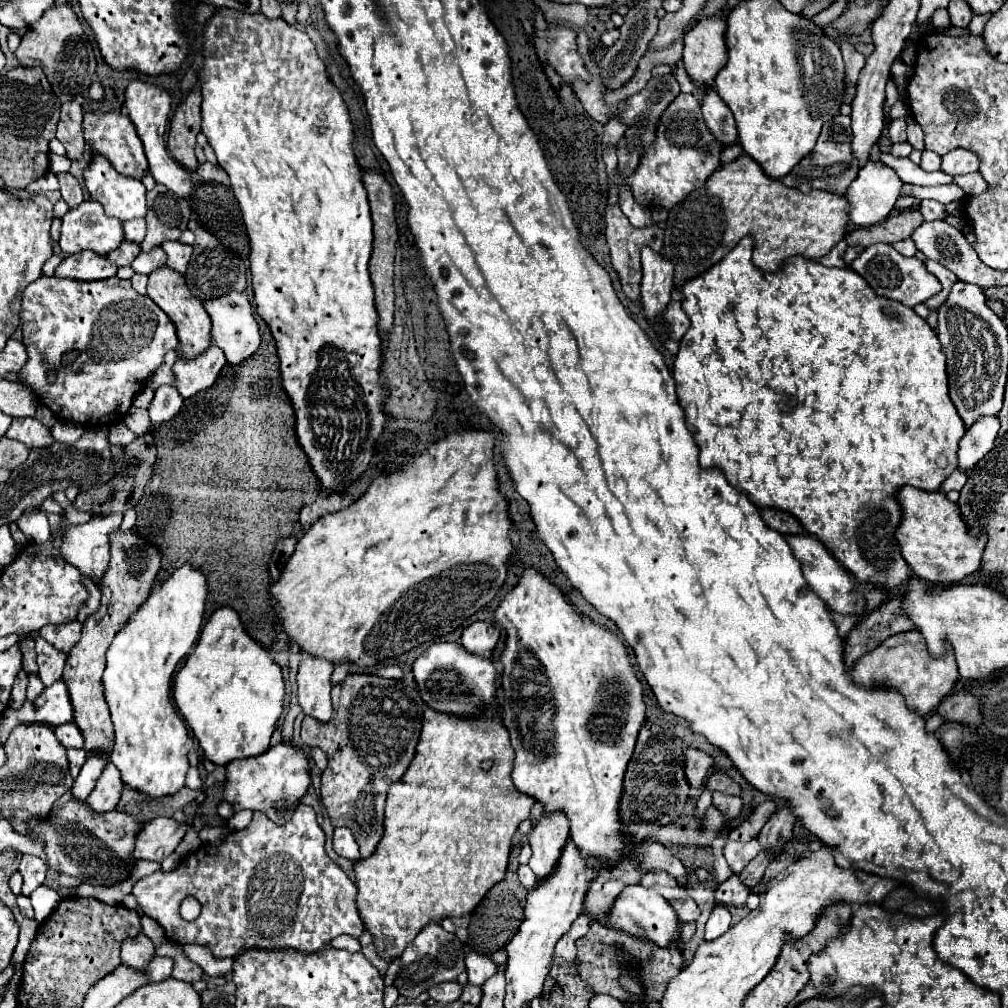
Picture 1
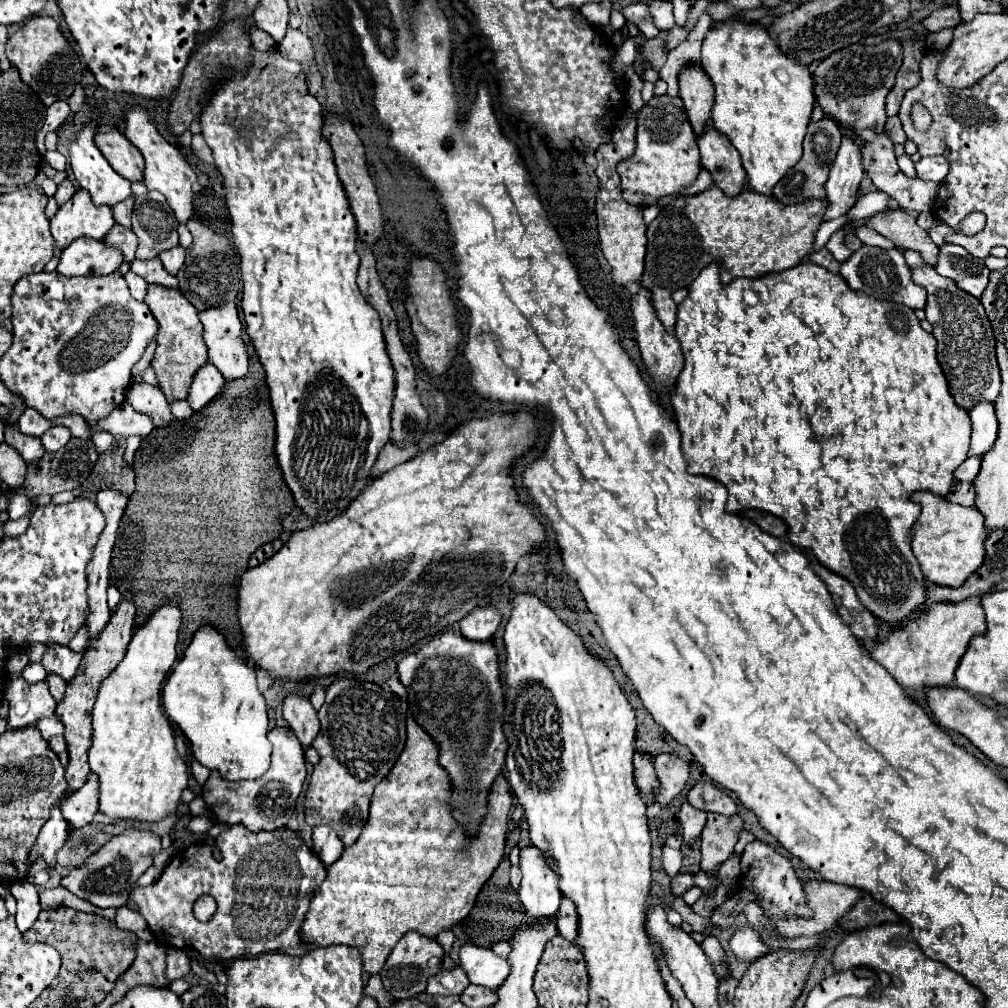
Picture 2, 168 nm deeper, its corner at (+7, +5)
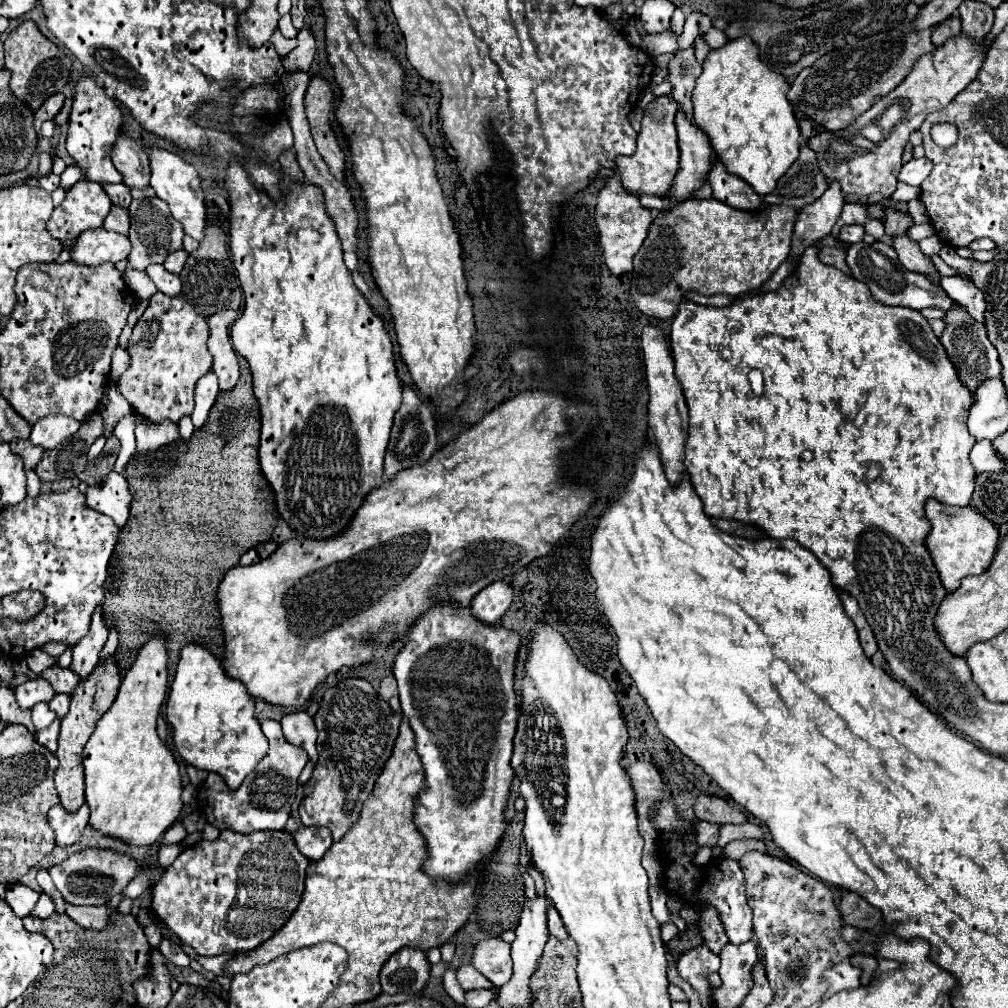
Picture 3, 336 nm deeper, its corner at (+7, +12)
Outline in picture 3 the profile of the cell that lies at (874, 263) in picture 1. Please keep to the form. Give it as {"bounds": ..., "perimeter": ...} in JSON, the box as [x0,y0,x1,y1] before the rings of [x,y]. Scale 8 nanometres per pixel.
{"bounds":[846,241,954,311],"perimeter":[[[876,241],[872,245],[852,243],[848,247],[846,261],[852,271],[852,277],[866,283],[870,287],[874,299],[878,299],[884,305],[906,305],[906,307],[912,307],[918,311],[924,307],[938,307],[942,311],[950,311],[954,305],[954,301],[948,297],[948,293],[942,289],[942,285],[938,285],[932,277],[904,269],[904,265],[900,265],[896,251],[882,241]]]}

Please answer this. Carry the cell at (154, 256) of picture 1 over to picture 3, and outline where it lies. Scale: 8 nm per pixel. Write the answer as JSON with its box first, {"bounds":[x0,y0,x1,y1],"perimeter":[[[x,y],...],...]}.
{"bounds":[146,265,182,297],"perimeter":[[[150,265],[146,269],[146,275],[154,281],[154,285],[164,293],[164,295],[170,295],[170,297],[176,297],[182,293],[182,283],[178,279],[178,275],[172,275],[168,271],[162,269],[162,265]]]}

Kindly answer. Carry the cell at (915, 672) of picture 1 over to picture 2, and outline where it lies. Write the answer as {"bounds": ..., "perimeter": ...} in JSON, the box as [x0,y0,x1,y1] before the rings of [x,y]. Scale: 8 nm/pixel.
{"bounds":[870,598,986,692],"perimeter":[[[968,598],[960,604],[936,604],[928,612],[910,618],[904,626],[890,632],[884,642],[876,642],[870,656],[880,662],[896,682],[908,692],[948,688],[954,682],[956,666],[972,636],[986,632],[980,598]]]}

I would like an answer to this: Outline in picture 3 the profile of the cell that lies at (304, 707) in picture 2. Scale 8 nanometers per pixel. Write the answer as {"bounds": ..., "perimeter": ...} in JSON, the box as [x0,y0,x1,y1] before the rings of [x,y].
{"bounds":[280,711,318,763],"perimeter":[[[294,711],[284,715],[280,725],[284,731],[284,739],[296,747],[302,747],[308,753],[310,761],[316,763],[318,761],[318,751],[316,751],[318,731],[314,727],[314,719],[306,711]]]}

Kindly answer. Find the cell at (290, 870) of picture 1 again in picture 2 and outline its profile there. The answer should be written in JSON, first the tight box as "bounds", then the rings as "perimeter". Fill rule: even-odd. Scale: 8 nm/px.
{"bounds":[130,824,326,962],"perimeter":[[[232,824],[222,832],[214,846],[206,842],[196,842],[188,846],[182,854],[174,856],[164,868],[162,876],[150,886],[138,886],[130,892],[130,898],[138,906],[138,912],[150,926],[156,942],[174,948],[192,948],[204,958],[216,962],[230,962],[240,956],[258,956],[264,952],[298,948],[302,944],[302,922],[310,906],[314,890],[326,880],[326,866],[318,856],[306,846],[302,836],[290,828],[278,828],[272,832],[250,832],[244,824]],[[214,850],[220,852],[220,860],[214,858]],[[210,894],[218,910],[208,922],[196,920],[192,906],[198,896]]]}

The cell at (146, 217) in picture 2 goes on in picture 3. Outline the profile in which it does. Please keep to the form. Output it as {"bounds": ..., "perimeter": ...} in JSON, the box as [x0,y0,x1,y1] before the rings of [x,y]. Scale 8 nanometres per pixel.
{"bounds":[128,197,182,271],"perimeter":[[[158,197],[152,199],[134,199],[130,203],[130,231],[128,239],[132,243],[132,251],[128,255],[128,263],[136,271],[146,271],[152,263],[164,263],[166,257],[178,249],[182,249],[182,225],[170,215],[168,205],[160,201]]]}

